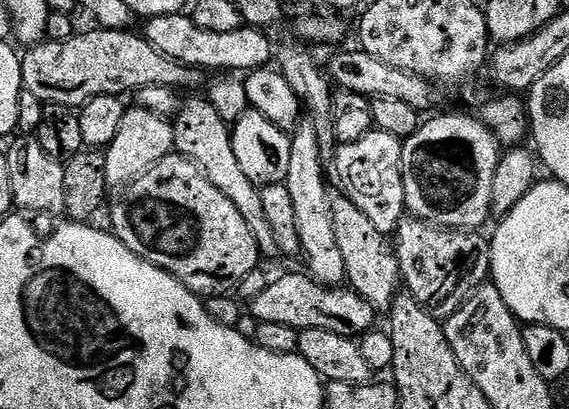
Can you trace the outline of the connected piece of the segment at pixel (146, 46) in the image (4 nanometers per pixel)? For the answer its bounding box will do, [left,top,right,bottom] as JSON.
[20,30,205,109]

